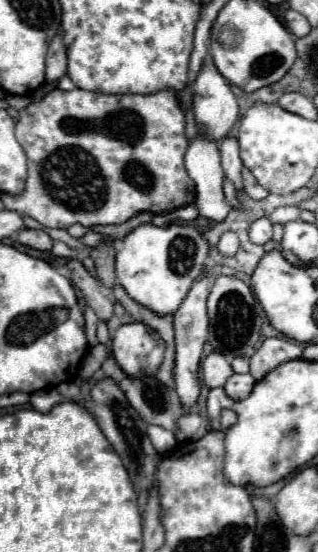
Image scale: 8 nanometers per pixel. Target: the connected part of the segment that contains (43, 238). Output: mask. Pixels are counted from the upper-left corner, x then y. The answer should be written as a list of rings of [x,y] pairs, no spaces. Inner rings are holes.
[[[23,229],[23,231],[19,231],[17,241],[21,245],[27,245],[27,247],[33,247],[33,249],[39,249],[39,251],[49,251],[51,245],[53,245],[51,237],[45,231],[37,231],[37,229]]]

